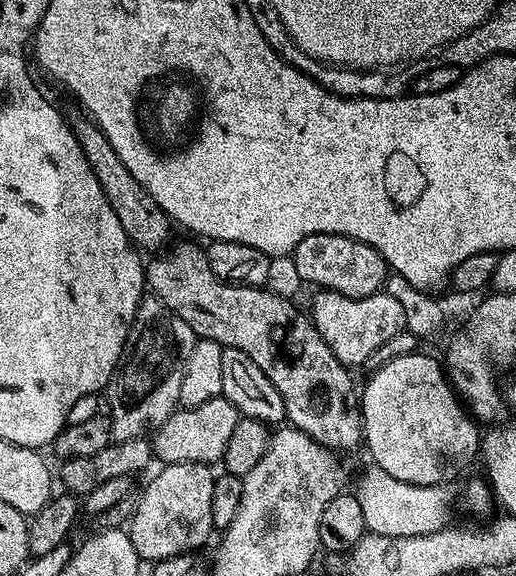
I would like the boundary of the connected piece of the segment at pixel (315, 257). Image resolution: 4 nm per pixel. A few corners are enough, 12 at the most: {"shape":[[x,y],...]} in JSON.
{"shape":[[310,234],[295,274],[350,298],[380,293],[387,261],[367,242]]}

